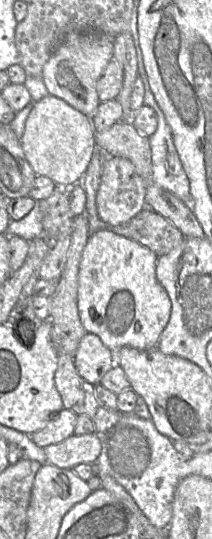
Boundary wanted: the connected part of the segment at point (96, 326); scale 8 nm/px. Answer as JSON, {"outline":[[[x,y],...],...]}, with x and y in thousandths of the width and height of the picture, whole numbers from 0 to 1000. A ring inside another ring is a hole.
{"outline":[[[524,421],[415,440],[368,501],[368,579],[401,612],[467,623],[538,655],[580,642],[665,649],[736,644],[792,599],[807,557],[736,516],[741,481],[717,464],[538,432]]]}

